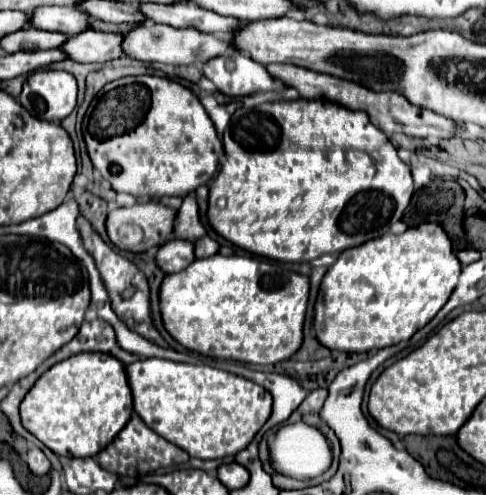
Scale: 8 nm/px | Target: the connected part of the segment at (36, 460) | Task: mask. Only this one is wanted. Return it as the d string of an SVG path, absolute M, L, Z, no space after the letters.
M40 449L28 451L28 465L30 465L30 471L36 475L46 475L50 471L50 461L46 459L46 455Z

